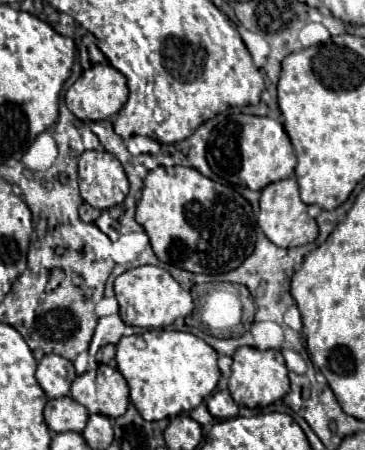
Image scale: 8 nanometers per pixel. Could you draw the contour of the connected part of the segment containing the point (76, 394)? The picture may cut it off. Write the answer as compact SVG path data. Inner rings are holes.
M99 365L97 371L75 377L71 383L71 397L87 407L89 413L115 419L127 411L129 387L115 367Z

